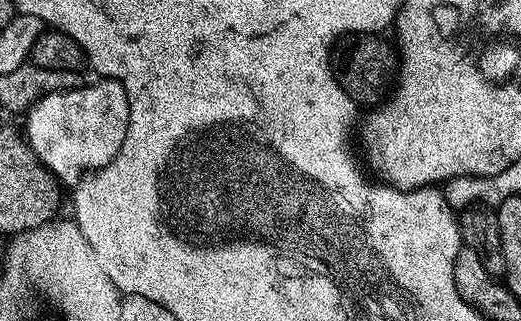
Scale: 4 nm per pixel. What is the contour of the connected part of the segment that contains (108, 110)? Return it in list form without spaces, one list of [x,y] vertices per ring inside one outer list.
[[[96,81],[93,87],[81,85],[75,91],[58,91],[55,95],[43,95],[26,112],[28,133],[26,142],[36,158],[47,168],[57,184],[65,183],[75,188],[89,173],[95,173],[115,159],[122,149],[122,141],[128,138],[128,98],[123,87],[112,81]]]

